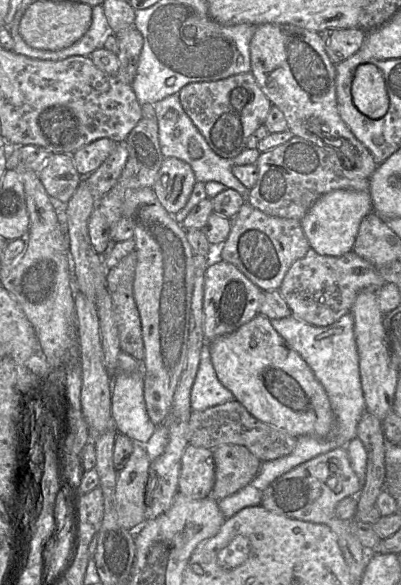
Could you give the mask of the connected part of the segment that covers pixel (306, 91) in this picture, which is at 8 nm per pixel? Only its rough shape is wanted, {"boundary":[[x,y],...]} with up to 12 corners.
{"boundary":[[260,24],[251,73],[349,179],[379,165],[341,119],[319,33]]}

